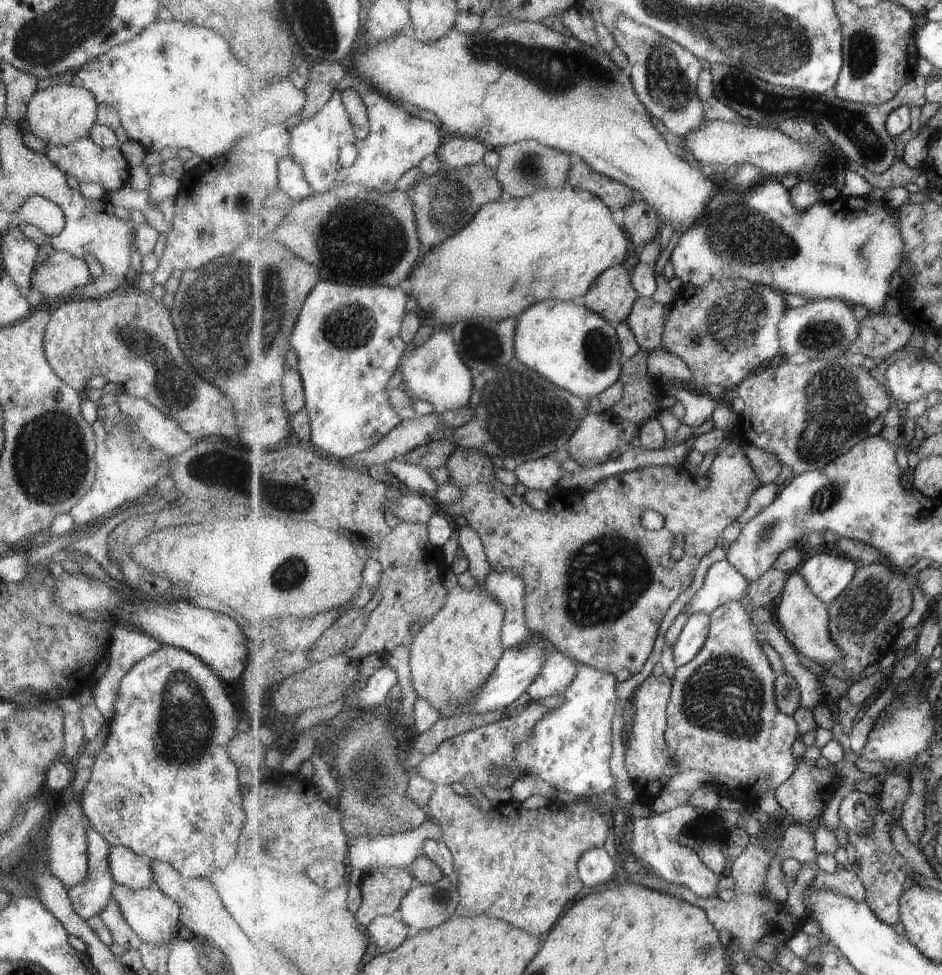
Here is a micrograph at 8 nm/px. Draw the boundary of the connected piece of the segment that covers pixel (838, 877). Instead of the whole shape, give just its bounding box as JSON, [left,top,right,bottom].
[809,866,868,902]

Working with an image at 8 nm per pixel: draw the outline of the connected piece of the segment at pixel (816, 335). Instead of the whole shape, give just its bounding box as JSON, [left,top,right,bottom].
[780,298,862,361]

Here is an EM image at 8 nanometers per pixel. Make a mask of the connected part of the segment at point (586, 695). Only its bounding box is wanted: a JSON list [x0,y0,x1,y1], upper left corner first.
[516,663,617,798]

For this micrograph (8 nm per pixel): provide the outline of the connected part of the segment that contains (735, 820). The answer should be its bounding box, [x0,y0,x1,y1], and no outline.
[666,600,801,831]

